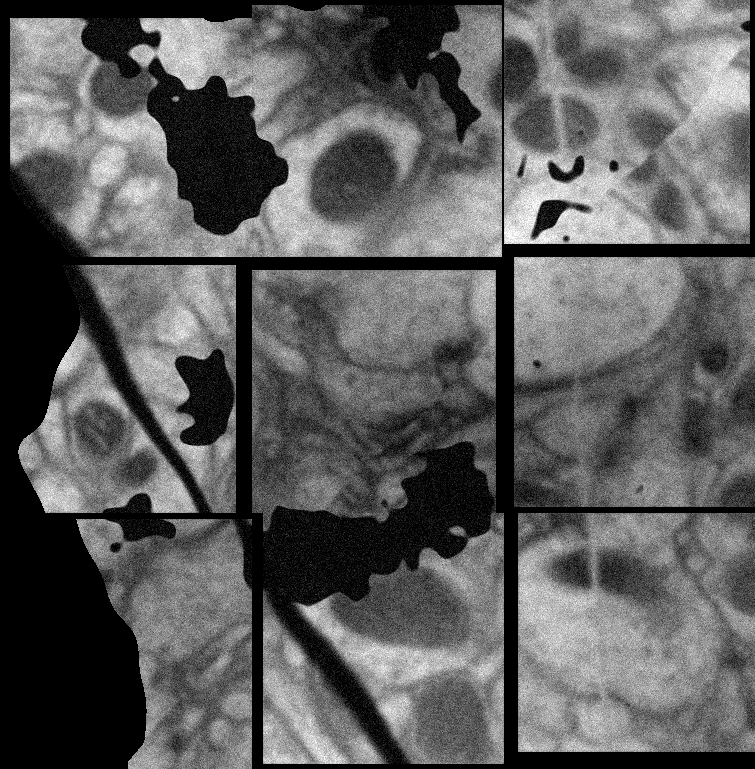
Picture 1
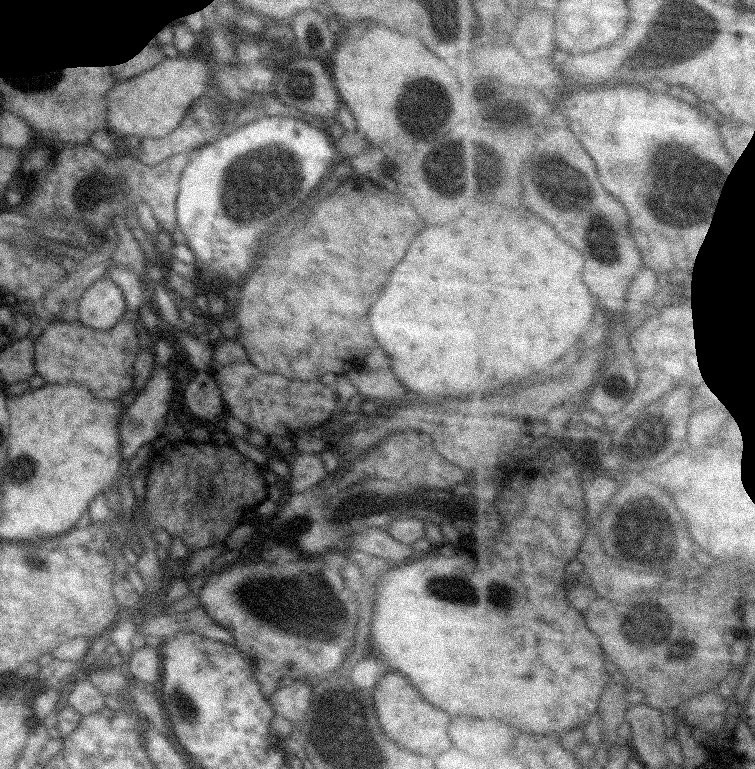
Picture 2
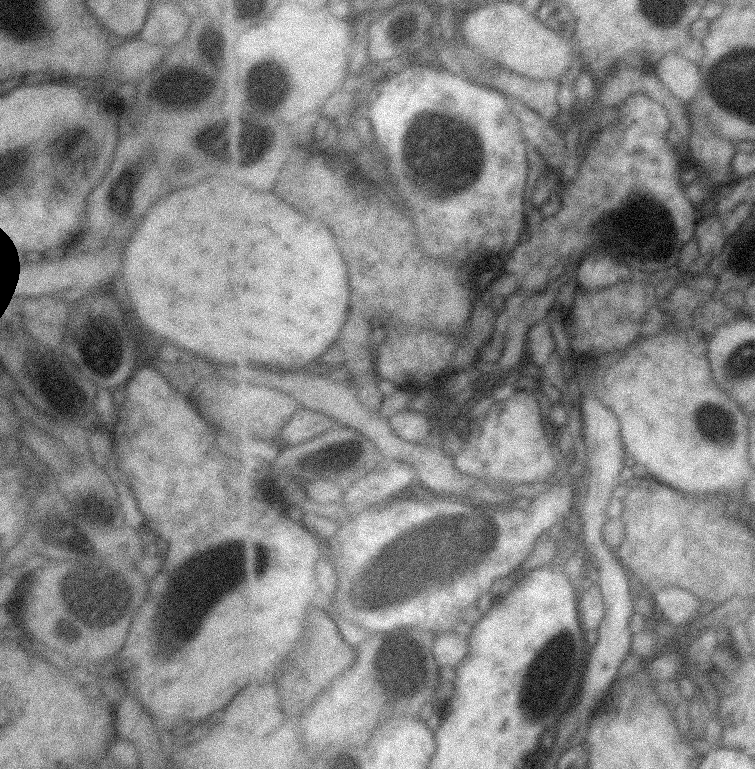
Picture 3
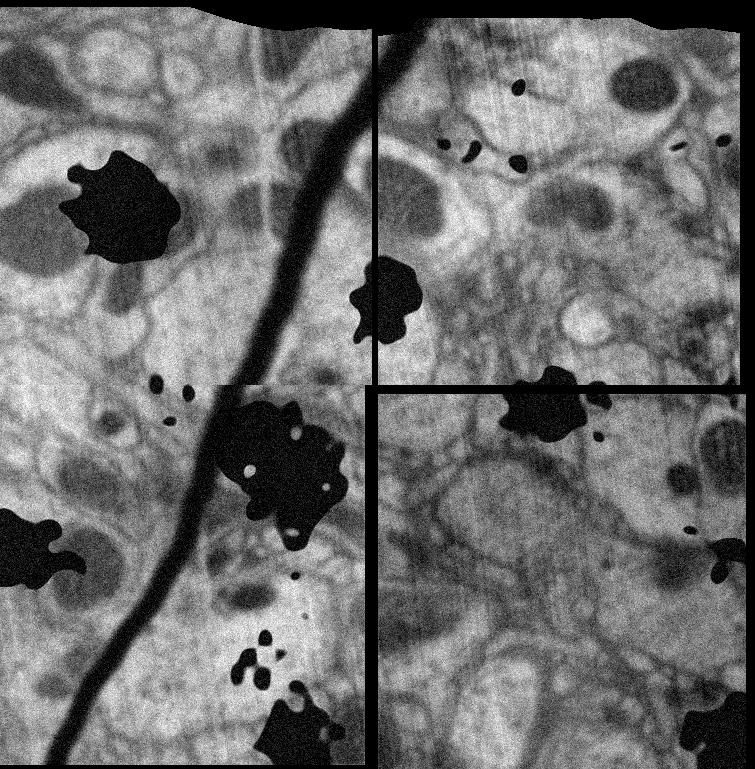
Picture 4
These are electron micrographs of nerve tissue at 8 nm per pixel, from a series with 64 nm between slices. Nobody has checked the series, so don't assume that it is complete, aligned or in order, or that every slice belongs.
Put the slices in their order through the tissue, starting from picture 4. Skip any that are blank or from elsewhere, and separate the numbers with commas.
4, 2, 1, 3

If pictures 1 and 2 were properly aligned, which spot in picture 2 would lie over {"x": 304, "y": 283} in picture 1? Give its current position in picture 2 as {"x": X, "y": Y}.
{"x": 217, "y": 278}

